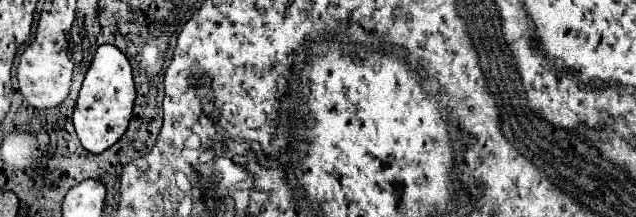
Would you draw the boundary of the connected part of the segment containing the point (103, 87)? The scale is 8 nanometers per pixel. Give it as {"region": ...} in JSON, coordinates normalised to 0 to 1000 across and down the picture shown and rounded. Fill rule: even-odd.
{"region":[[[157,207],[132,355],[113,558],[129,677],[142,705],[160,705],[176,677],[198,604],[211,493],[211,364],[198,253],[179,207]]]}

